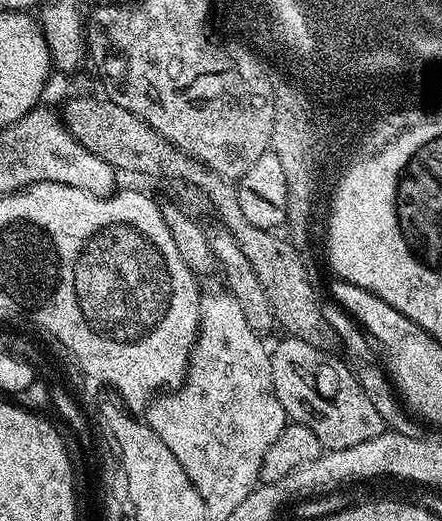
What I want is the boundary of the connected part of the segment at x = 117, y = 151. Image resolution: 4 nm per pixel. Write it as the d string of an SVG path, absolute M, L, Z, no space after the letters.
M100 97L73 98L66 104L65 110L63 109L63 121L71 132L71 136L75 136L79 140L79 144L83 144L83 148L87 148L89 152L95 152L95 156L99 156L99 160L111 164L118 172L138 170L141 174L166 174L169 178L178 178L179 181L186 182L187 185L194 186L197 190L202 190L210 204L217 209L217 214L221 217L222 224L225 225L222 227L235 236L239 248L243 248L243 256L247 256L247 260L251 260L251 268L255 268L255 276L259 276L259 284L263 284L263 292L267 292L267 300L271 300L271 308L277 326L285 329L284 333L288 337L307 340L307 344L312 346L324 347L325 342L334 341L335 335L327 321L326 311L321 311L322 303L313 295L308 282L305 282L306 272L302 270L301 262L298 262L297 255L294 254L295 248L290 239L285 236L280 238L280 233L274 232L272 229L264 230L251 224L251 221L247 220L246 214L242 213L242 209L239 208L237 187L230 179L219 176L219 172L207 168L187 152L175 148L175 144L171 144L166 138L161 138L159 132L155 132L155 128L151 128L146 122L139 120L139 116L135 116L135 112L131 112L127 108L119 108L119 104L110 102L108 97Z

